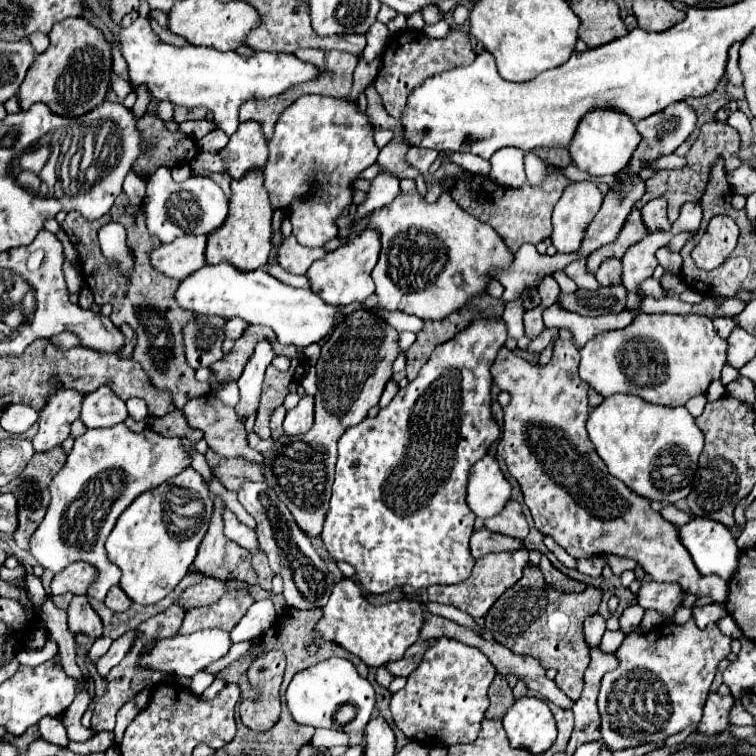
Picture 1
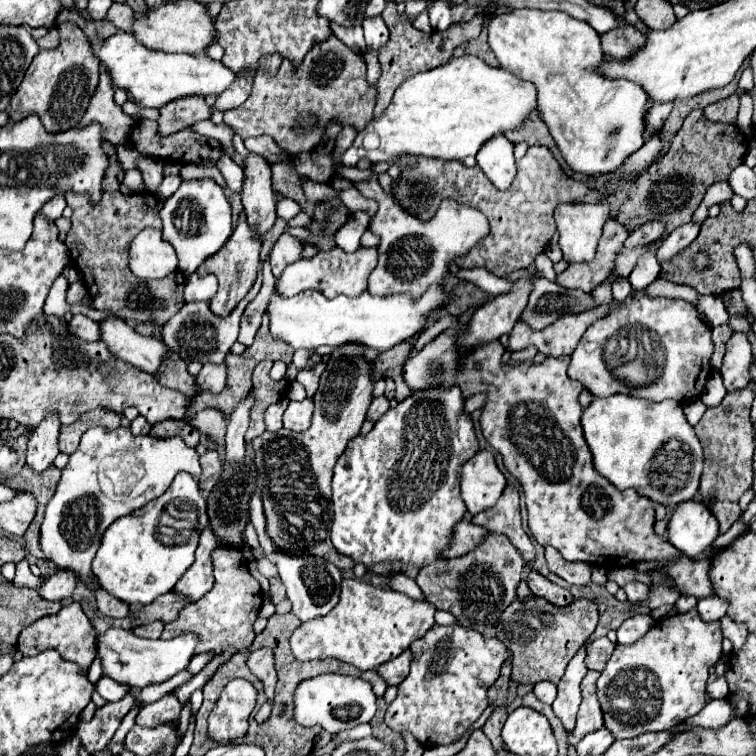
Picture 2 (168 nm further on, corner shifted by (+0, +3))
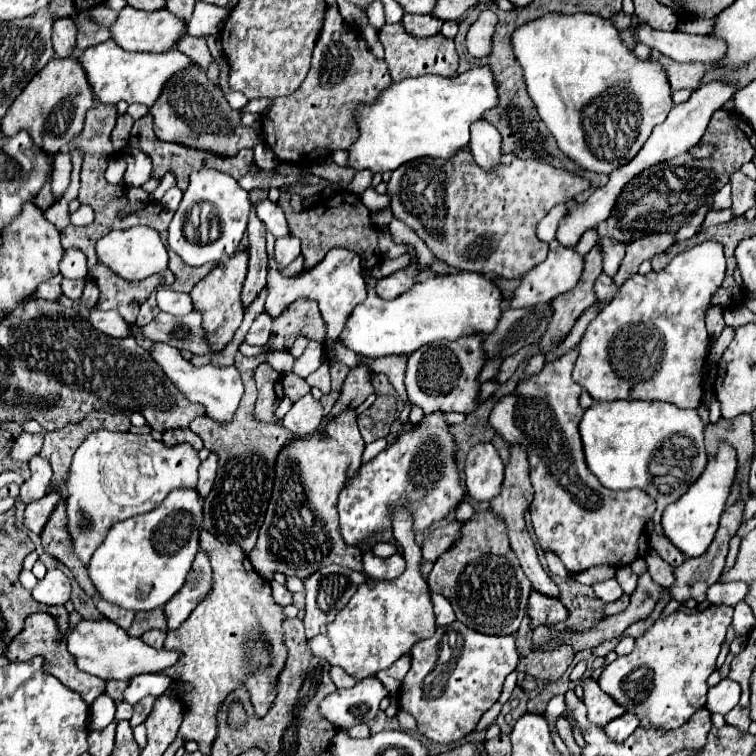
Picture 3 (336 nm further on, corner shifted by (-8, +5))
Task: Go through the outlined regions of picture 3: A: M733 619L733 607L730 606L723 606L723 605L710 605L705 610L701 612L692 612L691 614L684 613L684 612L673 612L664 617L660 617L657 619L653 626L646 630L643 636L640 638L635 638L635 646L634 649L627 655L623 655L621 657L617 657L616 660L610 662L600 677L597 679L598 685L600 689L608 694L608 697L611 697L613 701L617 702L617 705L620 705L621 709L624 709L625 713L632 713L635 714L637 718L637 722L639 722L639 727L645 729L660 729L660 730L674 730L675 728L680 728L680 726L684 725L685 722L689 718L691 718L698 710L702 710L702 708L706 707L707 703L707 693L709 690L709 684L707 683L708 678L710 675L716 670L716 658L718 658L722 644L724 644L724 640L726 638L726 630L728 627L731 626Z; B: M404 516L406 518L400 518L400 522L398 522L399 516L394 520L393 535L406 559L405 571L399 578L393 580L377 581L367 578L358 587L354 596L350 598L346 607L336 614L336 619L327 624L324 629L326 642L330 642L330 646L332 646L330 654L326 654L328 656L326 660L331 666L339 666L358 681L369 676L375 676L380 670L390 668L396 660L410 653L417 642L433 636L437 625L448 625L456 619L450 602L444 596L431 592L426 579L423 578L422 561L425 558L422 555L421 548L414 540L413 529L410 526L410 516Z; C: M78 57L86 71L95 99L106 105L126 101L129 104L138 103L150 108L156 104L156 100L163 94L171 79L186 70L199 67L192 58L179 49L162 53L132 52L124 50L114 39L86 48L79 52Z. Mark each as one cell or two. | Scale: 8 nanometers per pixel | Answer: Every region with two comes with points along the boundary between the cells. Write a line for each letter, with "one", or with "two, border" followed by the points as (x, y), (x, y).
A: one
B: two, border (431, 592), (430, 597), (437, 624)
C: one

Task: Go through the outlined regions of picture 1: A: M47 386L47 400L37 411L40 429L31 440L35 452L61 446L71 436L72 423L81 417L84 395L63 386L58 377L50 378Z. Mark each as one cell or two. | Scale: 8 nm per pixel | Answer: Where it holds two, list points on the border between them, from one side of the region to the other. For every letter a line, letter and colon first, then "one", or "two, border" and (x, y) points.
A: one

